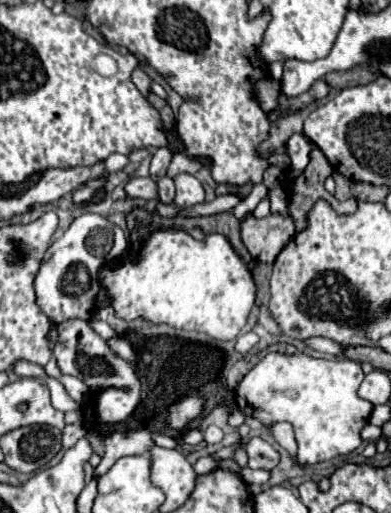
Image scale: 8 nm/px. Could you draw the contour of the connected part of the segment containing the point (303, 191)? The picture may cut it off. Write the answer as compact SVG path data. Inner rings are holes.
M315 149L315 155L311 155L311 157L313 157L311 165L305 169L305 173L301 177L297 177L293 181L291 193L289 193L289 209L291 209L291 215L295 219L297 233L301 233L307 227L307 215L319 199L325 199L327 203L331 203L331 207L339 215L349 215L357 209L353 197L351 197L351 201L341 203L325 191L323 181L331 175L333 169L319 149Z

